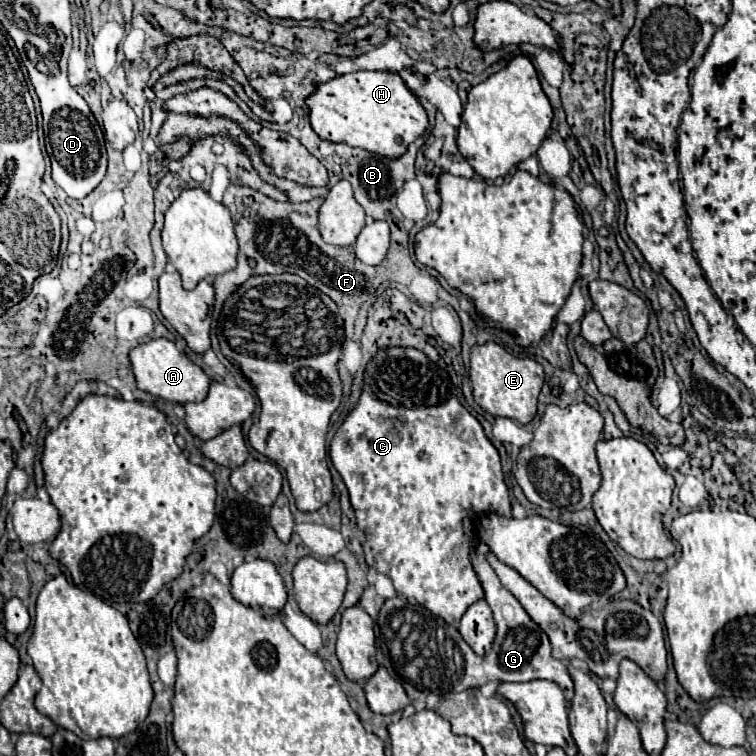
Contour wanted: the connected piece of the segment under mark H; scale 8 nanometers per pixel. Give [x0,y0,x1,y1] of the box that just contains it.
[308,71,428,159]

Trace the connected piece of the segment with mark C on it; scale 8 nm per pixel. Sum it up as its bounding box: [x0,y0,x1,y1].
[330,347,510,625]

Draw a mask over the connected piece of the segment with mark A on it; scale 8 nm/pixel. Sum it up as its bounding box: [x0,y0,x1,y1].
[130,339,210,403]

